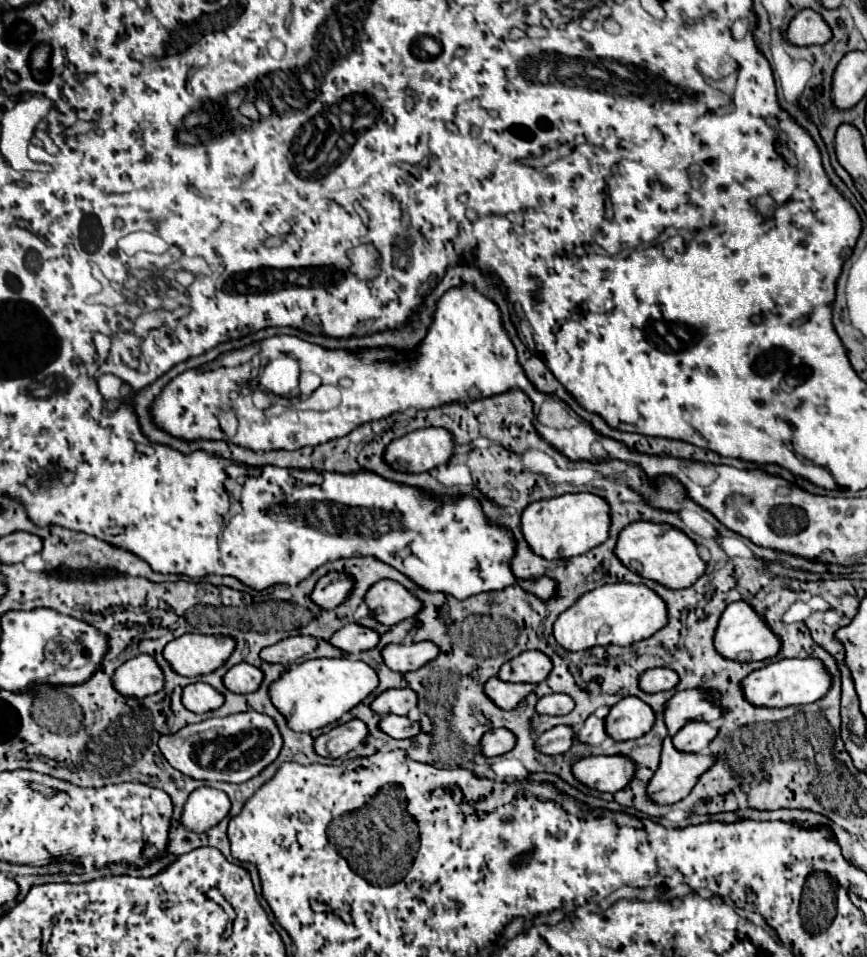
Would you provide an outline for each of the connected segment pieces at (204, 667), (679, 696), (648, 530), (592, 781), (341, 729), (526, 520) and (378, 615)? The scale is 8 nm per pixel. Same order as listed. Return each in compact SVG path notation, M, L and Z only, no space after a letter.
M188 633L164 647L164 659L178 675L200 677L224 665L232 651L234 639L230 637Z
M702 689L678 691L668 699L664 707L664 723L668 735L674 737L688 721L706 721L710 725L722 725L722 709L706 701L706 693Z
M636 521L620 531L616 541L616 557L620 557L620 561L634 573L640 573L642 577L668 589L686 589L688 585L694 585L706 569L706 563L698 557L698 547L692 539L670 525L656 525L648 521Z
M622 755L614 757L584 757L572 765L572 775L586 787L614 793L624 789L634 777L636 765Z
M352 719L348 723L342 723L338 727L332 727L330 731L324 731L322 735L316 737L314 741L314 751L320 757L342 757L348 751L356 749L358 745L362 745L368 737L368 729L362 721Z
M574 493L560 495L554 499L544 499L528 505L520 517L520 529L528 547L548 561L568 559L590 551L592 547L608 539L610 529L610 507L608 503L592 493Z
M390 579L374 583L366 591L364 603L370 609L370 615L382 625L396 625L422 609L418 597L414 597L400 583Z

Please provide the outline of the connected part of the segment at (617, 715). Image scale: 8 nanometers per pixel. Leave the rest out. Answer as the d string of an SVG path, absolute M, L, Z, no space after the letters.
M638 697L620 699L604 717L604 729L614 741L638 739L654 725L654 711Z

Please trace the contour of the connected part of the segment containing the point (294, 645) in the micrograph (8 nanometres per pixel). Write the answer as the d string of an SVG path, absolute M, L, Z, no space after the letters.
M298 635L298 637L286 637L270 647L264 647L260 651L260 659L266 663L278 663L289 669L294 661L310 657L310 653L316 649L316 639Z

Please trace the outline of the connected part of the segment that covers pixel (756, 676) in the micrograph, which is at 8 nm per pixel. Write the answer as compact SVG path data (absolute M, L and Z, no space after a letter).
M782 659L752 671L742 683L744 699L756 707L790 707L814 703L830 689L830 675L818 659Z

